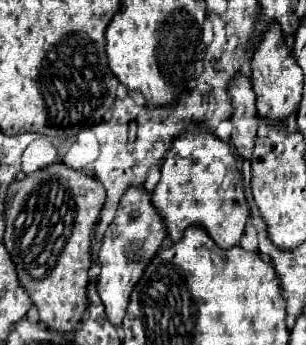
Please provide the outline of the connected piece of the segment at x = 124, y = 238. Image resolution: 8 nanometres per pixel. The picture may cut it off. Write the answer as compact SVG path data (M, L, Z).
M127 187L123 199L119 201L117 215L111 221L111 227L107 227L99 249L101 275L97 281L97 291L107 309L107 317L111 319L111 323L121 325L121 319L127 311L129 295L135 283L141 279L145 265L161 247L165 235L167 235L167 227L155 205L151 203L151 193L145 187Z

